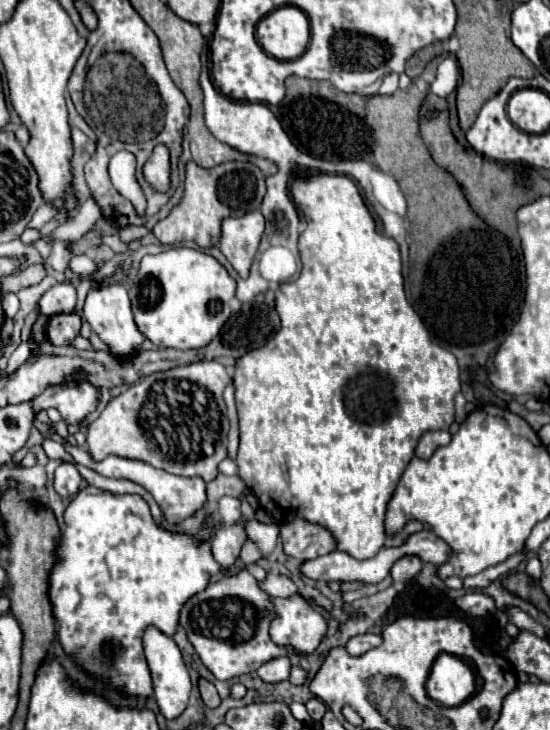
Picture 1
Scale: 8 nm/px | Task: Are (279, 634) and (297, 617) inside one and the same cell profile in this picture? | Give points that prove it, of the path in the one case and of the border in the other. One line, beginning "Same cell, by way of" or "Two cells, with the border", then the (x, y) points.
Same cell, by way of (286, 623)

